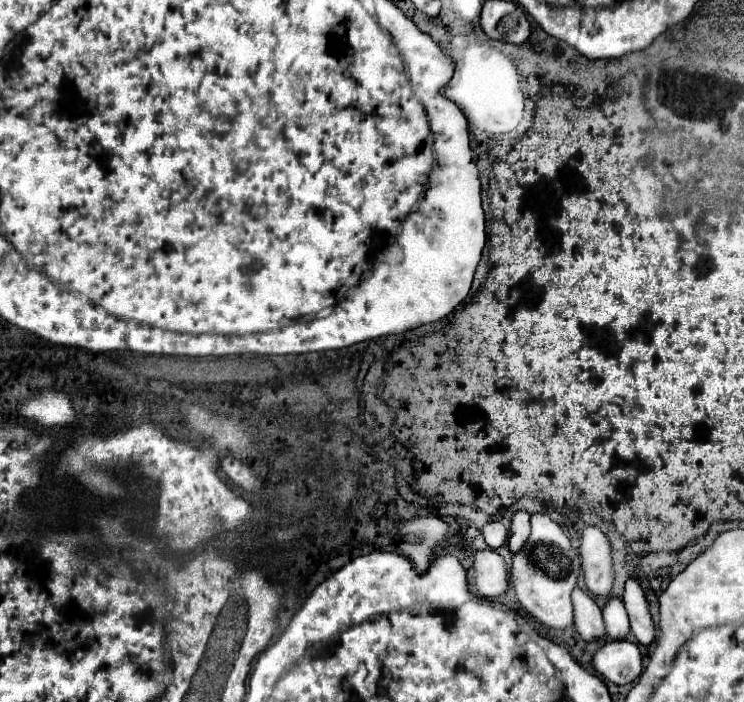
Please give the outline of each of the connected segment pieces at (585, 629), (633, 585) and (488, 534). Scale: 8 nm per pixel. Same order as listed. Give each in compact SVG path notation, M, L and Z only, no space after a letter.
M575 587L571 599L573 599L573 613L575 613L575 631L585 641L595 641L605 637L607 631L603 625L603 615L599 605L591 599L591 595Z
M629 577L625 583L625 593L623 593L623 605L629 613L629 623L631 623L631 633L641 645L649 645L655 639L655 627L653 619L649 613L649 605L645 601L643 589L637 583L637 579Z
M491 521L483 527L483 537L491 549L499 549L507 541L507 529L499 521Z

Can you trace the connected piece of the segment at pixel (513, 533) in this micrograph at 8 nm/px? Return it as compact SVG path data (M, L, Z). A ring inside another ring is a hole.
M517 511L511 519L511 531L509 531L509 549L511 553L519 553L529 537L529 513Z

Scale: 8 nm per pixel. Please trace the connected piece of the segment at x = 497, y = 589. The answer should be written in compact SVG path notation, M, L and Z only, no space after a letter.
M491 549L477 551L473 557L475 571L475 593L481 597L497 597L509 587L509 571L501 555Z

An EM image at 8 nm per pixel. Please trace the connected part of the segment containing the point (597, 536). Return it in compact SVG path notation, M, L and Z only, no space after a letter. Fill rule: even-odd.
M585 527L579 539L579 555L587 589L593 595L609 597L613 587L613 559L611 545L601 529Z

